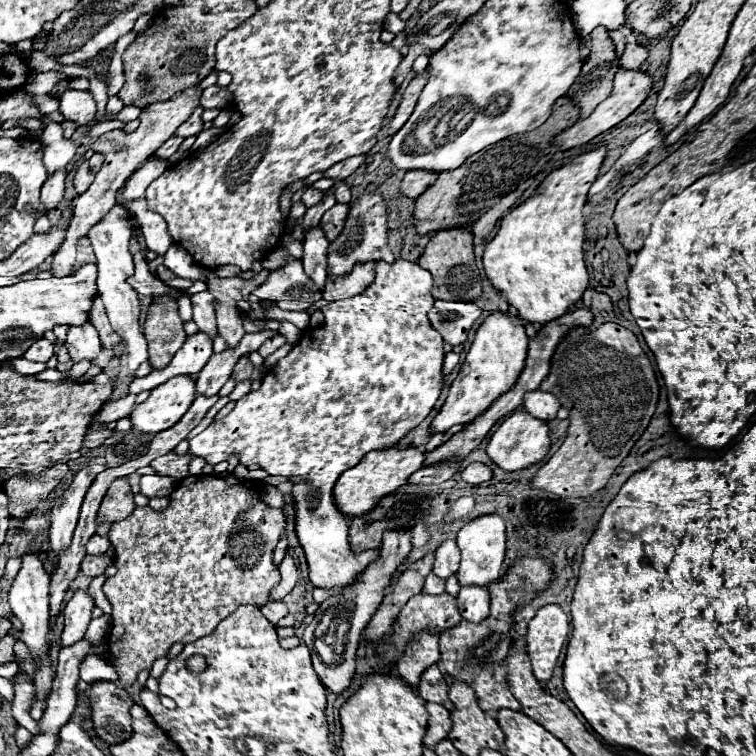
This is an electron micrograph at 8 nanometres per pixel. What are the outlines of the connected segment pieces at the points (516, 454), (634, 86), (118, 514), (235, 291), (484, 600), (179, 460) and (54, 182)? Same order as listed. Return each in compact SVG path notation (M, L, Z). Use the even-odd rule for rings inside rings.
M514 411L512 415L508 415L506 419L502 419L496 427L496 431L492 433L486 453L488 457L502 469L506 471L518 471L524 469L540 459L544 459L544 455L550 449L550 437L548 437L548 425L542 419L532 417L526 411Z
M620 69L614 77L614 89L610 93L610 97L606 101L602 101L590 117L586 119L580 119L576 121L572 127L568 127L566 131L562 131L562 135L558 135L558 139L554 139L554 145L558 145L560 151L566 151L566 149L572 149L572 147L578 147L578 145L584 145L588 143L590 139L594 139L596 135L612 129L614 125L618 125L622 119L626 119L626 115L630 115L650 93L650 87L652 87L652 79L644 73L644 71L626 71L626 69Z
M128 477L114 479L110 489L106 491L100 509L98 509L98 525L100 523L116 523L120 519L126 519L134 509L132 491L128 485Z
M262 269L258 275L250 279L242 277L216 277L208 275L206 279L206 291L212 293L212 297L218 301L216 303L216 323L218 323L218 333L226 339L228 347L236 347L238 341L244 335L242 329L242 315L238 311L238 301L246 299L258 285L262 285L268 277L268 271Z
M462 587L458 593L458 609L470 623L482 623L488 615L490 593L486 587Z
M170 451L158 459L154 459L150 463L150 469L160 475L160 477L170 477L170 479L184 479L188 477L188 463L194 459L192 453L186 453L186 455L178 455L176 451Z
M60 169L54 175L50 175L46 179L46 183L42 185L40 199L42 199L42 205L46 209L48 207L56 207L58 201L62 199L62 195L64 195L64 175L66 175L66 169Z

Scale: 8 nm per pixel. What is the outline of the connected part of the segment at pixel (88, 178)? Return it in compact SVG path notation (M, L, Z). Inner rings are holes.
M80 159L78 169L74 171L74 187L76 187L76 191L78 193L84 193L92 181L94 181L94 175L88 169L88 161L86 159Z

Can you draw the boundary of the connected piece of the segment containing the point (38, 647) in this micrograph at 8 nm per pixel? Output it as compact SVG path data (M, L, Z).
M38 533L32 541L30 541L30 549L20 557L22 559L22 567L10 587L10 607L12 607L12 613L22 619L22 635L20 639L24 641L30 655L35 659L39 668L35 671L34 676L34 701L32 701L32 707L30 707L30 717L32 719L40 719L44 709L46 709L46 697L48 697L52 690L54 674L51 667L51 660L49 655L48 643L46 643L46 635L50 630L50 573L44 569L44 563L40 559L40 553L44 553L42 545L46 543L48 535L46 533Z

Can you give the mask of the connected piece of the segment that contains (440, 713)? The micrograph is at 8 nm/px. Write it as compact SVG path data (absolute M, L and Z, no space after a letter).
M426 703L426 709L430 713L428 719L428 727L426 727L426 735L424 735L424 745L426 747L434 747L438 741L446 739L446 735L450 733L450 713L448 709L444 709L442 705L436 703Z

